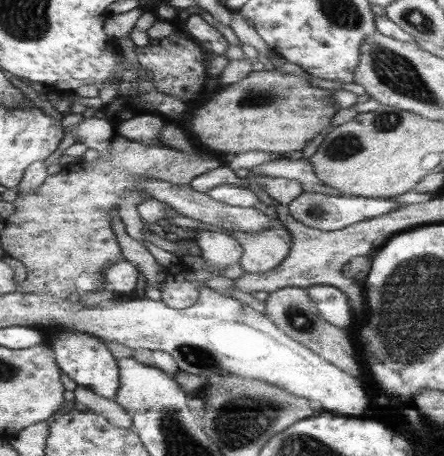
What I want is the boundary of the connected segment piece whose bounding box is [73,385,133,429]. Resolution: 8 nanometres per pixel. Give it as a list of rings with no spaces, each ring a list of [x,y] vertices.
[[[79,385],[73,392],[75,401],[87,406],[87,410],[108,417],[119,428],[133,427],[133,417],[116,400],[109,400]]]

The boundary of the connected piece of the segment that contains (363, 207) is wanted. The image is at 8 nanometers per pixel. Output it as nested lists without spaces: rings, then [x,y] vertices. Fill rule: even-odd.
[[[307,192],[297,197],[289,206],[291,214],[299,222],[325,232],[343,230],[348,226],[389,214],[400,207],[400,204],[387,198],[370,198],[361,196],[337,197],[317,192]]]

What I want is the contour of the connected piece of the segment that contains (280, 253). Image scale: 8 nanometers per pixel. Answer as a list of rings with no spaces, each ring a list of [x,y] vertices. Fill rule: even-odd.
[[[272,226],[257,234],[228,230],[245,249],[240,266],[245,273],[263,274],[277,268],[292,250],[292,233],[284,226]]]

